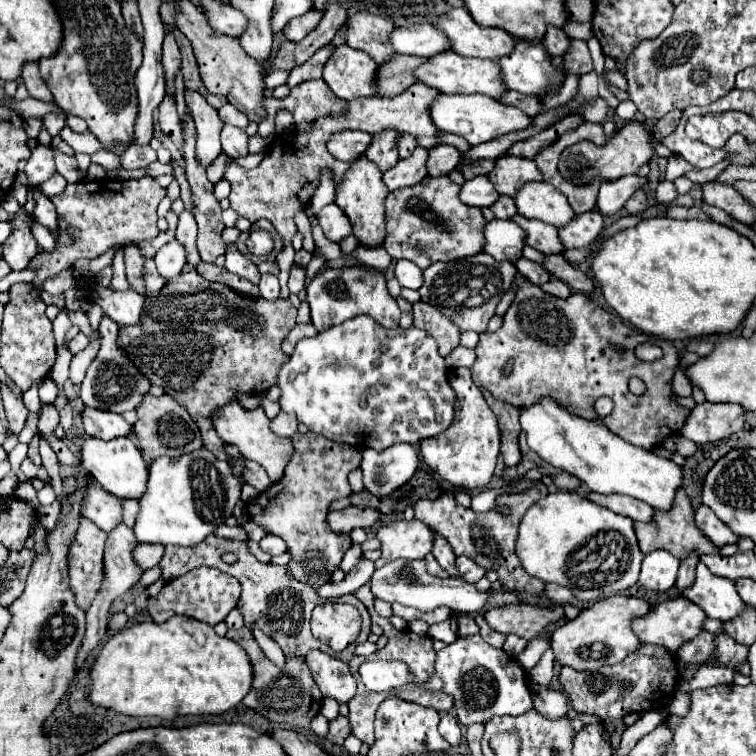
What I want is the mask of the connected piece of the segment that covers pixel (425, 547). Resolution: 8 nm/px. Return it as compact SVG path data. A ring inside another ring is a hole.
M418 519L390 521L376 529L376 537L382 543L382 557L376 567L386 565L392 559L424 559L432 551L432 529Z

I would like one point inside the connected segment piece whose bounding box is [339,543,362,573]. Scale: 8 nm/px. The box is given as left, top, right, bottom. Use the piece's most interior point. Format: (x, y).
(352, 556)

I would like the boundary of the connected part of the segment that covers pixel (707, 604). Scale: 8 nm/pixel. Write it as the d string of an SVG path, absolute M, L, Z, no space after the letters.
M698 563L696 579L682 595L702 607L708 617L720 621L728 621L744 609L744 603L734 589L734 581L712 575L704 563Z

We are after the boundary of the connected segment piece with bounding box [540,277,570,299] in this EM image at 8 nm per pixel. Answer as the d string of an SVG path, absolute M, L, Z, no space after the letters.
M552 277L548 283L544 283L544 285L540 285L546 293L550 293L550 295L556 295L556 297L562 297L562 299L566 299L568 295L570 295L570 287L564 283L564 281L560 281L560 279L556 279L556 277Z

